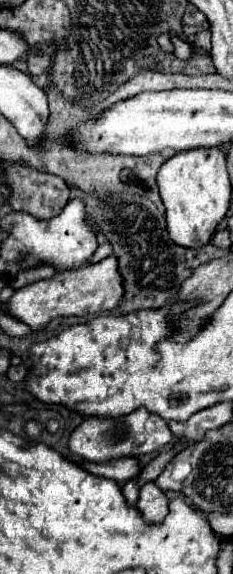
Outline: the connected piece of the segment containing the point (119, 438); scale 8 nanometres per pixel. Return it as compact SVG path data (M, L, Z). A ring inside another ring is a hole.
M145 407L135 409L129 415L121 417L89 417L85 419L69 437L69 451L75 457L81 457L89 463L109 463L123 457L147 455L151 451L163 449L171 441L171 431L167 421L149 413ZM149 423L153 423L153 431L149 431Z

